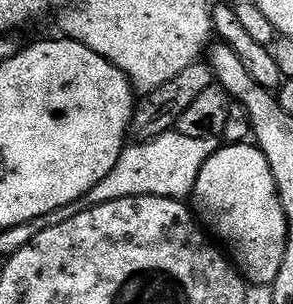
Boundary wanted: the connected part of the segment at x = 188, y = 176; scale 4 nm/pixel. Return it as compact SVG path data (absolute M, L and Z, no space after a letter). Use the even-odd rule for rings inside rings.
M166 133L160 135L158 139L137 141L126 146L121 152L115 169L111 169L111 173L107 173L107 177L103 177L103 181L99 181L95 189L79 197L79 201L71 205L63 205L59 213L60 221L71 221L71 217L75 217L90 205L115 201L123 197L154 195L155 197L184 200L185 195L192 196L197 190L197 178L203 165L214 153L215 143L213 142L212 138L196 139L186 135Z

